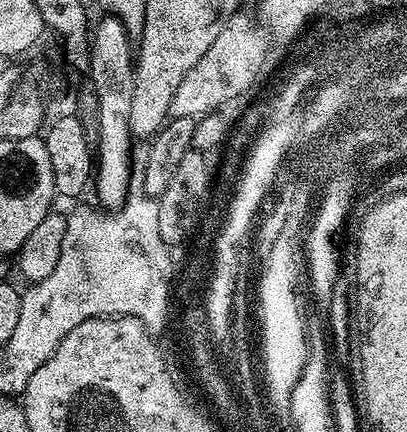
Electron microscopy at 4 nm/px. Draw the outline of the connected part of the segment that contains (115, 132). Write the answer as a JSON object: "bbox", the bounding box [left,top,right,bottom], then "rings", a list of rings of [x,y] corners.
{"bbox":[89,16,135,211],"rings":[[[100,16],[100,21],[93,25],[89,37],[91,58],[95,60],[95,76],[89,79],[90,88],[95,95],[94,118],[99,123],[99,145],[97,141],[97,160],[93,165],[93,193],[99,196],[101,204],[107,211],[120,209],[127,202],[131,189],[131,144],[133,138],[129,127],[129,114],[133,108],[133,83],[135,82],[135,60],[133,44],[127,38],[126,29],[115,16]]]}

